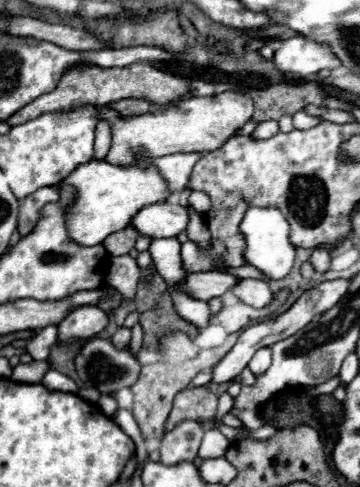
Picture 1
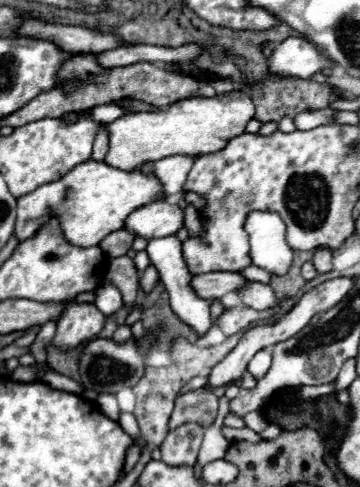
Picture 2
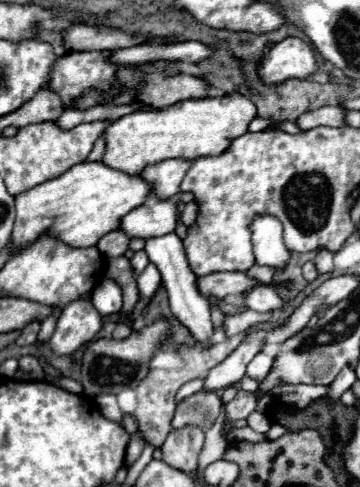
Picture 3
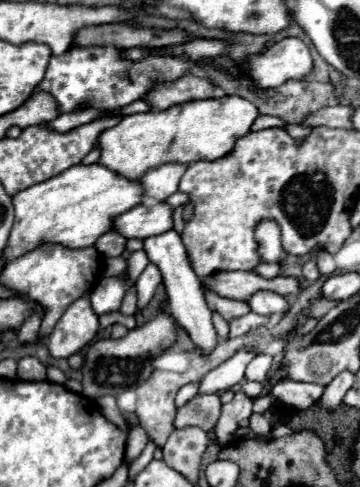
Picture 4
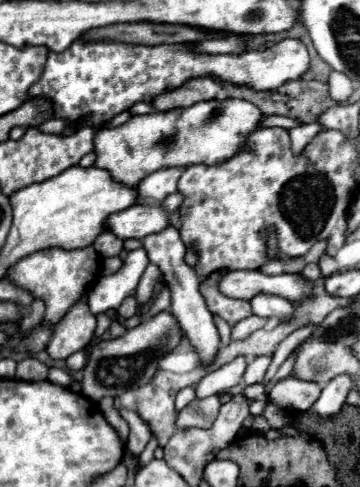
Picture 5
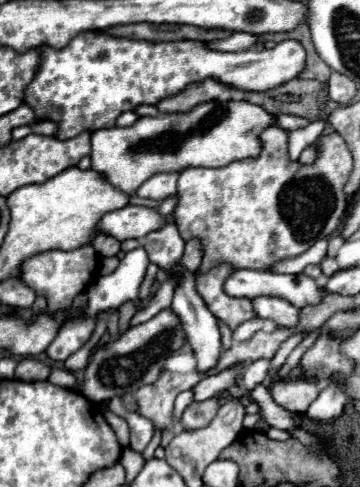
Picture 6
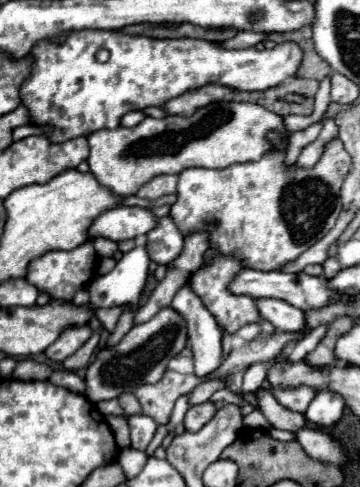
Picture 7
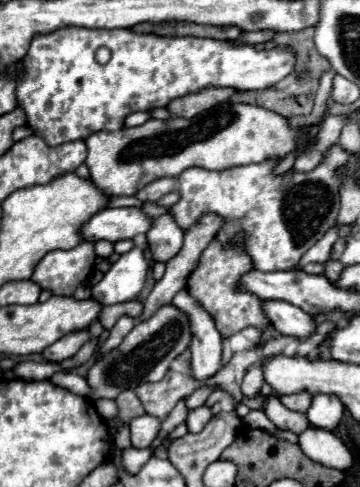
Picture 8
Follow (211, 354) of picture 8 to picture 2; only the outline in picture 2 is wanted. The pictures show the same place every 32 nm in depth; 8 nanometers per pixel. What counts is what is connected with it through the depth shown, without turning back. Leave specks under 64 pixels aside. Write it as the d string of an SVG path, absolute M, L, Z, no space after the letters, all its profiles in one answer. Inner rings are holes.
M164 236L164 238L152 238L148 240L148 246L146 246L146 252L150 256L150 262L156 266L158 274L160 274L160 280L162 284L166 286L168 294L170 294L170 306L172 306L172 312L184 322L188 324L198 336L204 336L210 326L212 326L212 318L210 318L210 302L200 298L196 294L196 290L192 288L192 272L188 270L188 264L184 260L184 254L182 254L182 242L178 240L178 236Z

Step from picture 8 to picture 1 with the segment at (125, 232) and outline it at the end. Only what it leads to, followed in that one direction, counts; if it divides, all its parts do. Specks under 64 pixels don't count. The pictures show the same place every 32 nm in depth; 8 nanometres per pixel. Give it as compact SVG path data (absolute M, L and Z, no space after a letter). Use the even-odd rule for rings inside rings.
M156 202L132 216L130 226L138 230L142 236L148 238L168 238L178 236L182 230L186 230L188 214L186 208L180 204L170 202Z

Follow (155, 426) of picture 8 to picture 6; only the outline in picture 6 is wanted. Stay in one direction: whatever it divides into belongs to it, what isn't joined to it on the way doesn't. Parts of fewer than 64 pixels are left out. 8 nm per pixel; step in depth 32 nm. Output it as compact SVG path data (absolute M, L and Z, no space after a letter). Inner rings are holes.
M120 398L116 400L110 400L106 404L102 404L106 410L112 410L114 414L122 416L128 426L130 426L130 448L136 450L136 452L142 452L146 448L146 444L150 442L152 434L154 434L154 424L152 420L140 416L138 412L128 412L122 404L120 404Z

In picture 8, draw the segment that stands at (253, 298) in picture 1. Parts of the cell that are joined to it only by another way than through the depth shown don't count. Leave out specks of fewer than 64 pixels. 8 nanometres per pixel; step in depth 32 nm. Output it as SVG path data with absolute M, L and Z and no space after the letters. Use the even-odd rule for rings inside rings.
M268 300L264 302L264 312L270 318L272 326L286 336L294 336L296 340L304 342L316 332L316 322L308 316L302 308L282 300Z

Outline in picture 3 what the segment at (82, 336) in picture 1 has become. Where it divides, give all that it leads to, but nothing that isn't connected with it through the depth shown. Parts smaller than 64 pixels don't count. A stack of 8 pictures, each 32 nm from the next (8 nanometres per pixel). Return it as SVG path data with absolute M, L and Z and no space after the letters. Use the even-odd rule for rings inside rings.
M80 298L64 308L48 344L56 356L70 356L84 344L92 342L100 328L102 316L92 308L88 298Z

